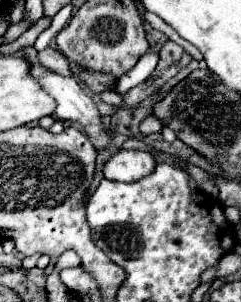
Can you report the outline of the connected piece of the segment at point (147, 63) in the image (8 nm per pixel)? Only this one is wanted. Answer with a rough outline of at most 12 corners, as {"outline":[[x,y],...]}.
{"outline":[[152,49],[118,79],[116,93],[124,95],[146,81],[158,63]]}

